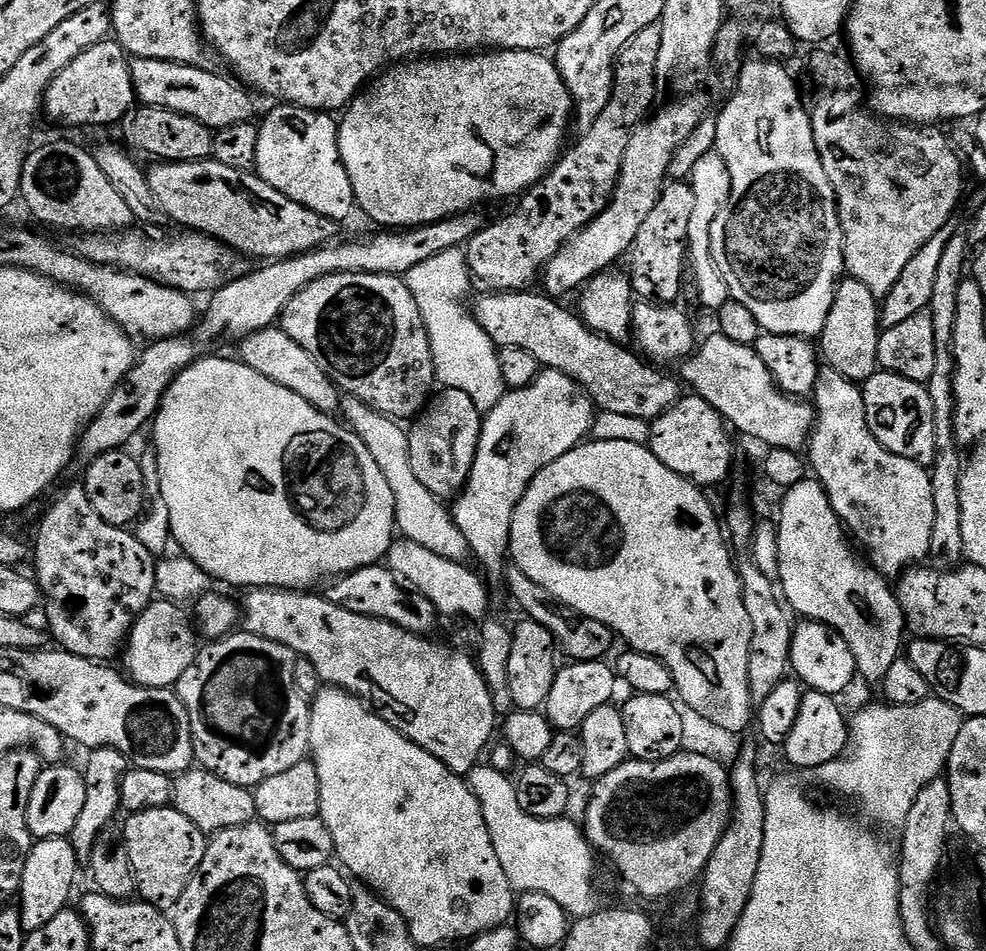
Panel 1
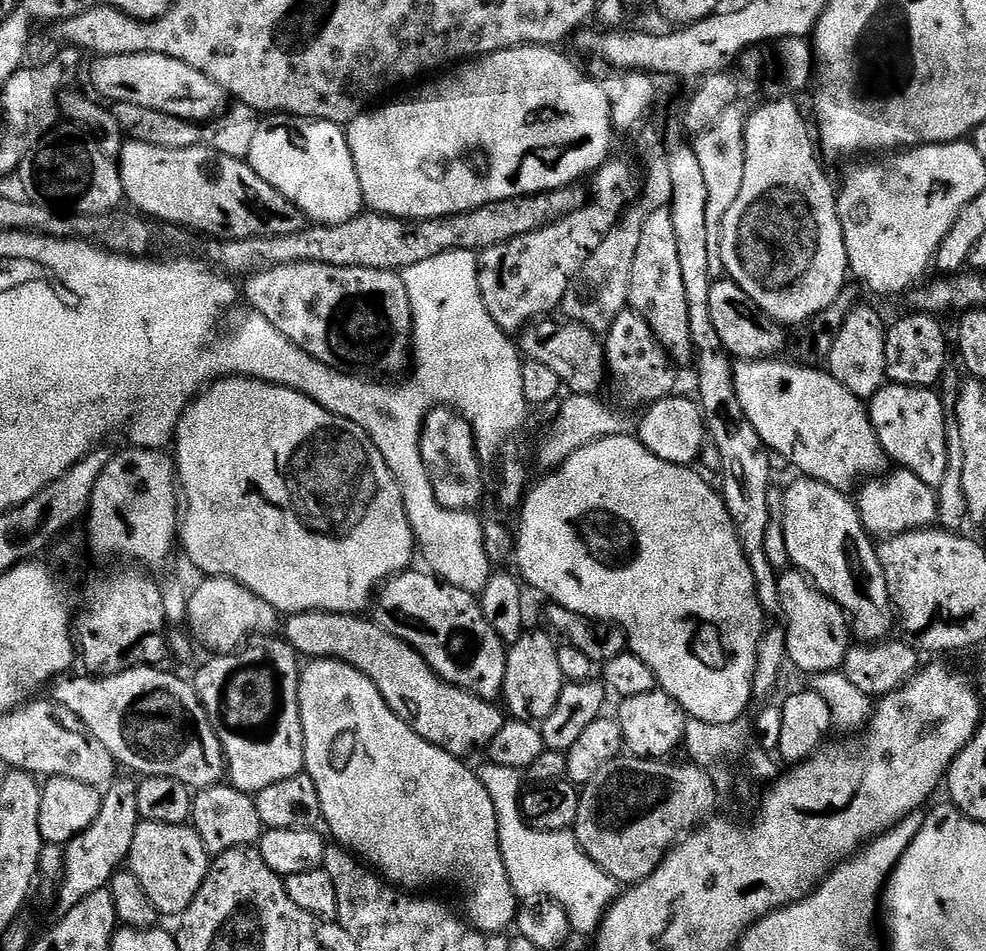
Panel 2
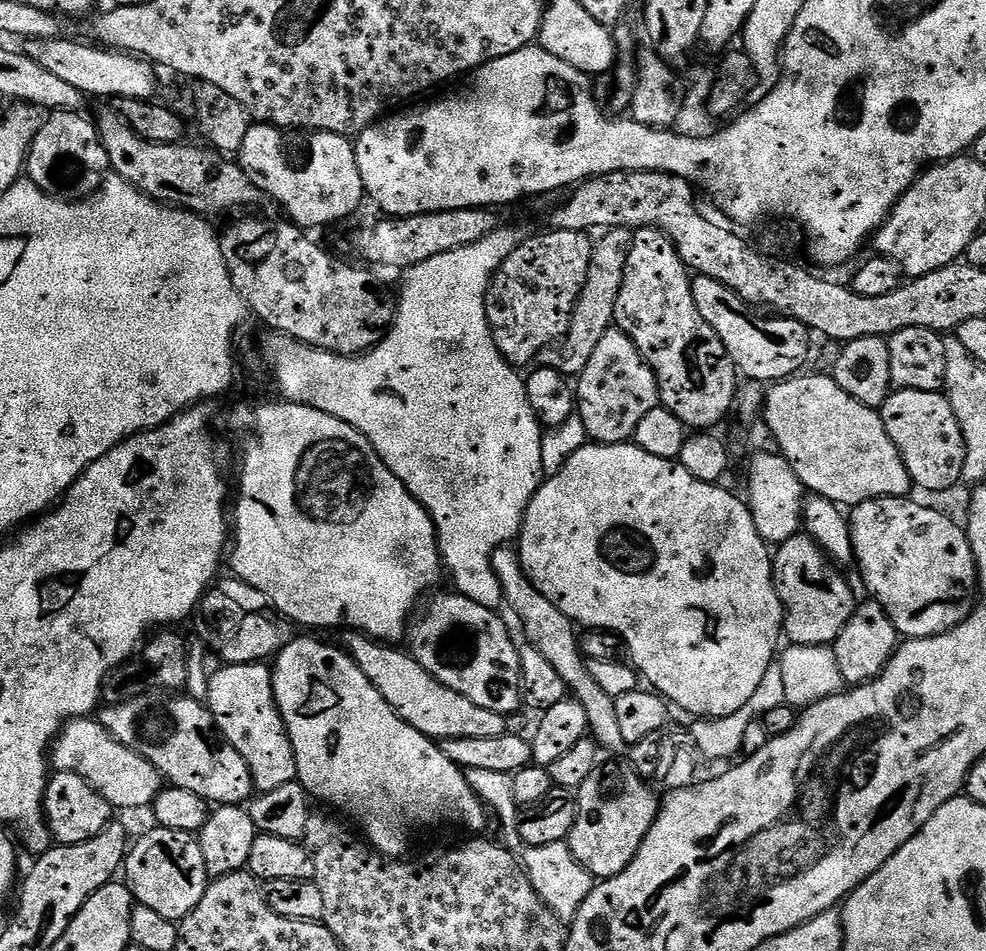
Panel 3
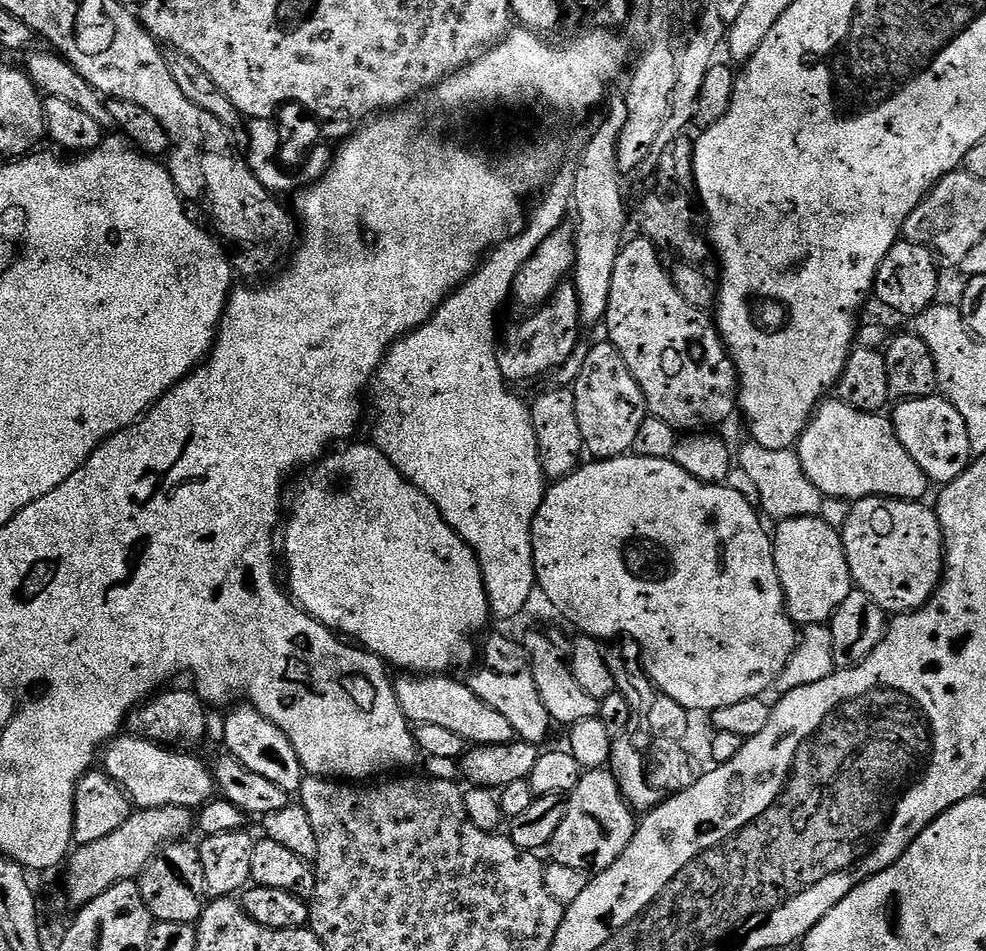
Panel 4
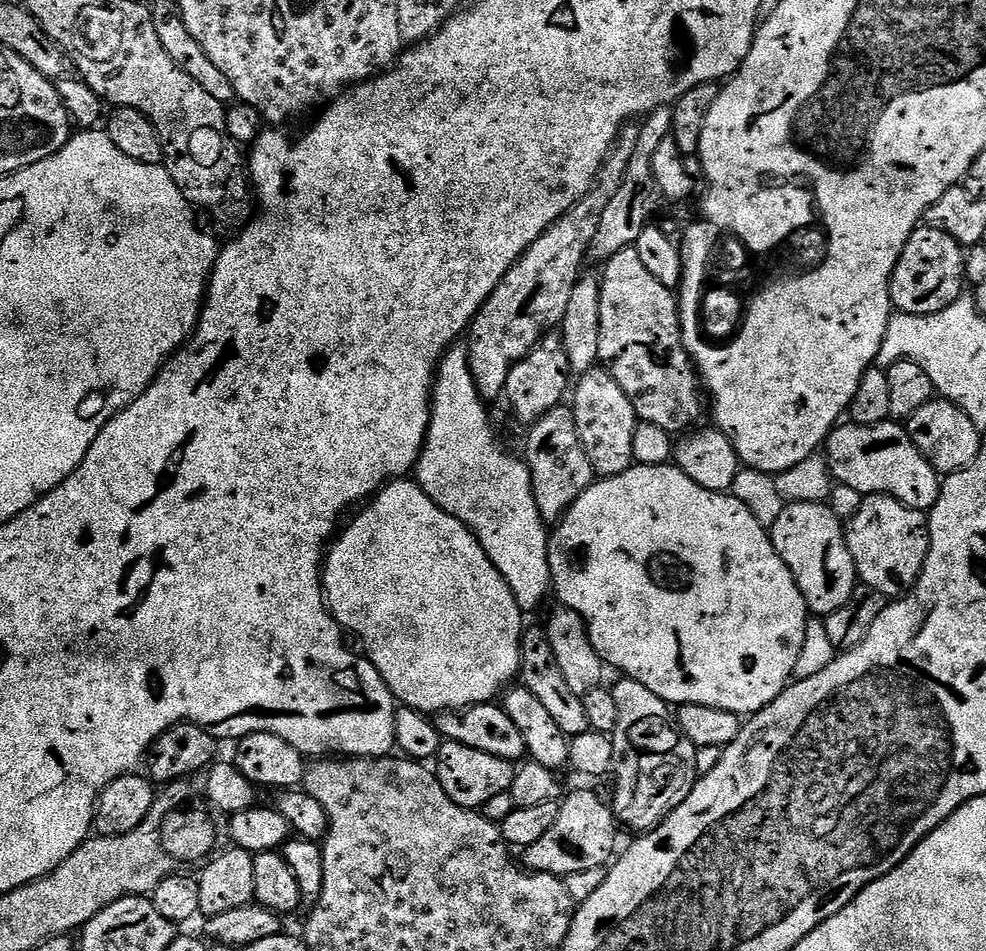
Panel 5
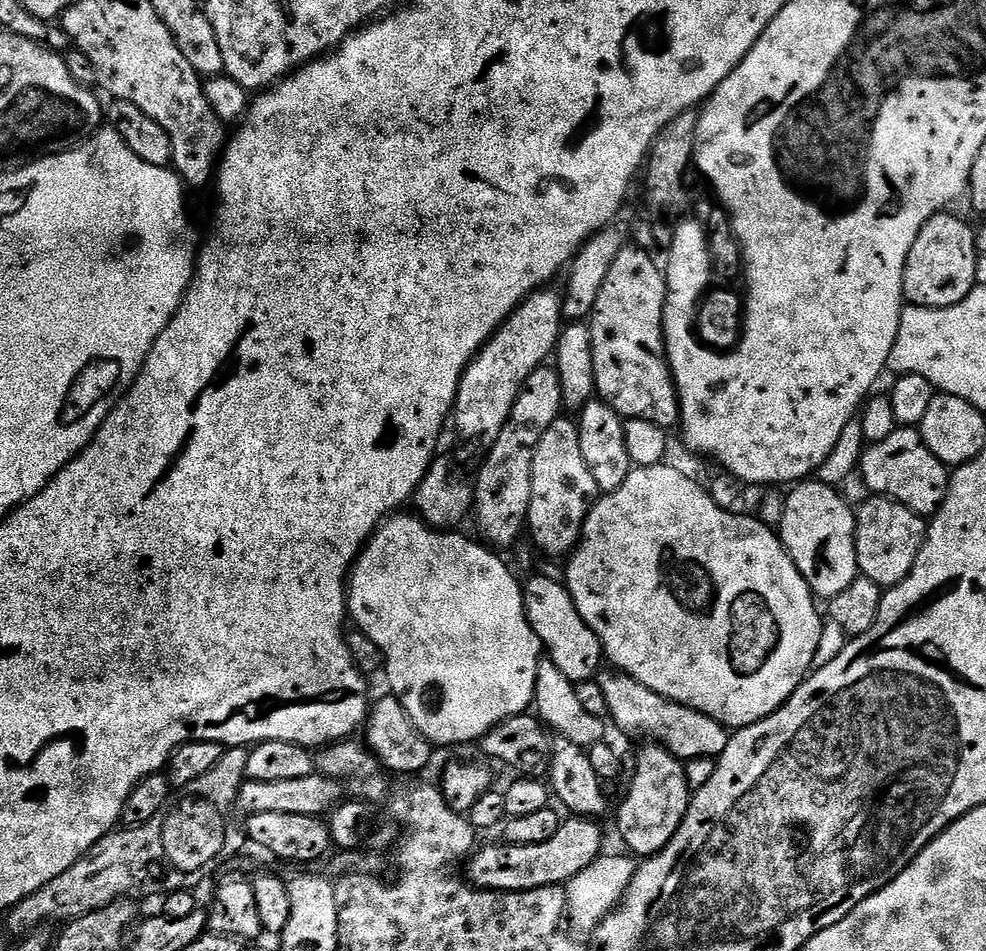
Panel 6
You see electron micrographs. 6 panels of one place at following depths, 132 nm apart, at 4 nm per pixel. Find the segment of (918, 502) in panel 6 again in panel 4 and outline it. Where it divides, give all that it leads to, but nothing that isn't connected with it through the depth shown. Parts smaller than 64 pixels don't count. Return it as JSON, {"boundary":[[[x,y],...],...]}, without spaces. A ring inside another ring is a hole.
{"boundary":[[[839,398],[825,399],[816,409],[799,438],[798,451],[806,478],[825,498],[837,496],[855,502],[867,496],[890,496],[893,500],[920,502],[930,489],[928,475],[906,454],[906,446],[898,442],[891,419],[884,414],[854,410]]]}

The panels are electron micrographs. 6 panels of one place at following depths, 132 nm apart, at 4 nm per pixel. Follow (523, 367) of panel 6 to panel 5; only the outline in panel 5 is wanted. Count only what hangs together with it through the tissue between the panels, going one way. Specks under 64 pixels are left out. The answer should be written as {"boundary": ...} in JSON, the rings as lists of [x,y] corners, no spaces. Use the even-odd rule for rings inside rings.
{"boundary":[[[625,126],[616,137],[615,144],[596,172],[596,182],[585,196],[578,201],[558,222],[554,222],[522,254],[522,258],[503,276],[490,298],[472,319],[470,336],[472,344],[467,345],[468,365],[481,397],[485,401],[501,399],[504,396],[506,378],[510,370],[527,352],[532,351],[545,335],[546,330],[555,329],[566,314],[570,294],[580,281],[582,269],[586,264],[588,247],[592,245],[594,234],[598,234],[598,222],[602,222],[602,210],[614,198],[622,178],[626,178],[626,165],[630,154],[634,154],[634,142],[640,133],[639,127]]]}

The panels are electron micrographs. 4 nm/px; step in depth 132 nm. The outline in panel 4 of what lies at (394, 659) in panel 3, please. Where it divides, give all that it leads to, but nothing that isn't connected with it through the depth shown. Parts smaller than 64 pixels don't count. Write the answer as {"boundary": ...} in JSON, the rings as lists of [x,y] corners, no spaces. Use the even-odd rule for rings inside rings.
{"boundary":[[[400,674],[397,677],[394,680],[396,701],[413,725],[429,724],[454,730],[454,734],[472,746],[508,744],[517,739],[510,721],[498,714],[494,706],[486,706],[463,679],[451,680],[453,677],[448,674]]]}

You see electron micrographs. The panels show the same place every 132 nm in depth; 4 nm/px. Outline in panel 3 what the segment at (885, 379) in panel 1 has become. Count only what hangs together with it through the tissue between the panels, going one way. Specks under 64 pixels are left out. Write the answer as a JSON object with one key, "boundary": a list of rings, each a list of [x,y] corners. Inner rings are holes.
{"boundary":[[[893,390],[878,411],[886,426],[886,434],[890,434],[890,442],[898,446],[898,454],[902,454],[902,462],[906,462],[906,470],[917,489],[948,492],[964,480],[966,438],[952,403],[943,391]]]}

